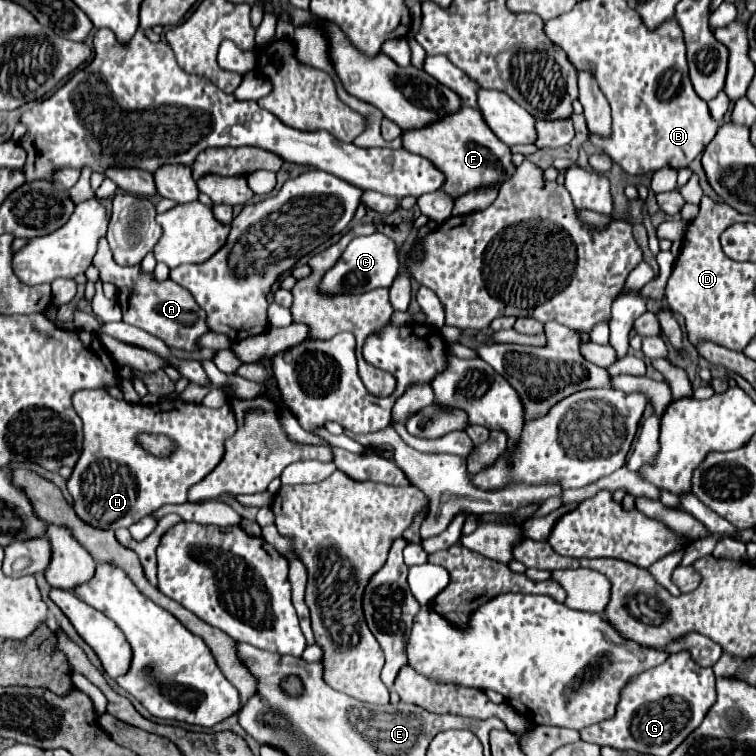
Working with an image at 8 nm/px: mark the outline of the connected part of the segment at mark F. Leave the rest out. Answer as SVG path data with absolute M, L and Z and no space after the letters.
M462 107L458 115L450 115L450 119L442 119L442 123L436 123L434 127L404 131L402 139L404 149L426 157L438 171L444 173L446 183L442 183L440 191L450 195L454 201L468 191L502 185L516 171L510 147L492 133L478 109Z

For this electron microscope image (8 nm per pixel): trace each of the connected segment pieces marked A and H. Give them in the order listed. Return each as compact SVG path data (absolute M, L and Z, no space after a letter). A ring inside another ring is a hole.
M102 237L98 241L98 251L92 259L92 265L100 271L100 279L122 279L120 283L120 295L118 295L118 303L122 307L124 313L124 323L140 327L156 337L160 337L166 345L170 347L178 347L184 351L196 351L196 339L208 331L206 327L206 313L198 307L196 299L192 297L190 291L186 291L184 287L176 285L174 281L162 281L156 283L152 279L152 275L144 275L140 271L140 267L120 267L114 263L112 259L112 251L108 247L108 241Z
M98 389L76 391L72 403L84 423L84 451L72 471L72 477L68 479L68 491L74 497L74 509L78 517L98 529L116 531L118 527L130 527L166 503L184 503L188 487L202 481L222 461L226 451L224 441L236 433L236 417L230 403L218 409L182 399L162 399L154 405L130 405L110 397L108 391ZM142 433L166 435L176 449L168 457L154 457L138 443L138 435Z

